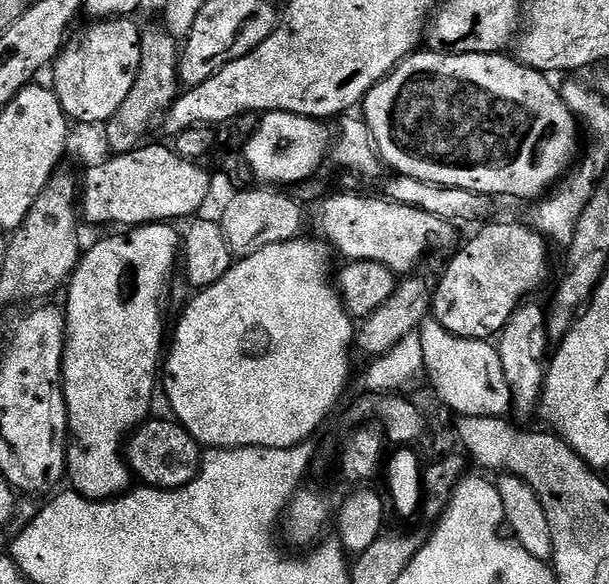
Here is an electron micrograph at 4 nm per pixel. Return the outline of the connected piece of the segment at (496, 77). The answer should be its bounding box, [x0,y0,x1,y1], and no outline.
[360,52,580,200]

